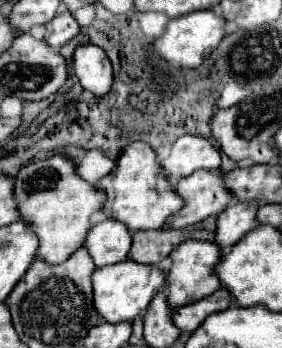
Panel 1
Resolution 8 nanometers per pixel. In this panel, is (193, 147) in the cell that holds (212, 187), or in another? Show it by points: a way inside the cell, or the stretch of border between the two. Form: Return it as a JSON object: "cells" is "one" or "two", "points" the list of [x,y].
{"cells":"two","points":[[181,178],[186,178],[188,177],[188,175],[191,175],[192,173],[195,173],[199,170],[219,171]]}

